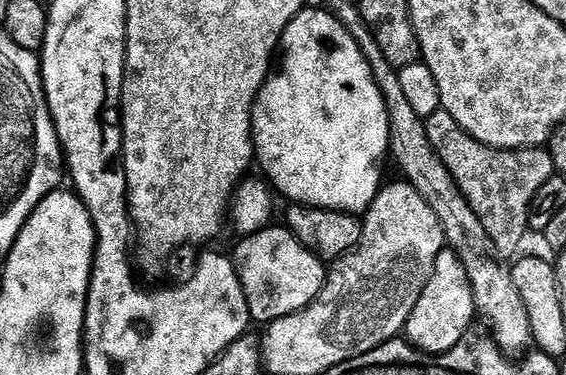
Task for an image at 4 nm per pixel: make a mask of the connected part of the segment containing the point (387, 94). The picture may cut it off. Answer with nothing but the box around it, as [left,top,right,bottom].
[345,19,532,354]

